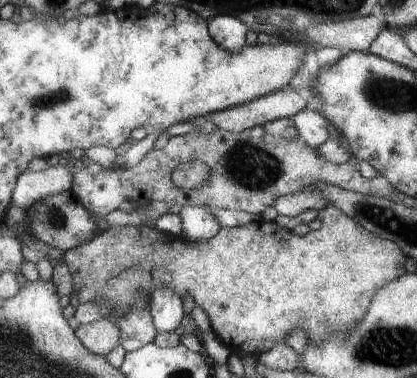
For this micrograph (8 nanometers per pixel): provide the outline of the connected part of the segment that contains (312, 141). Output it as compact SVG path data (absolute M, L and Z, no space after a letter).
M302 110L291 117L294 128L307 145L318 148L328 139L328 121L318 112Z

